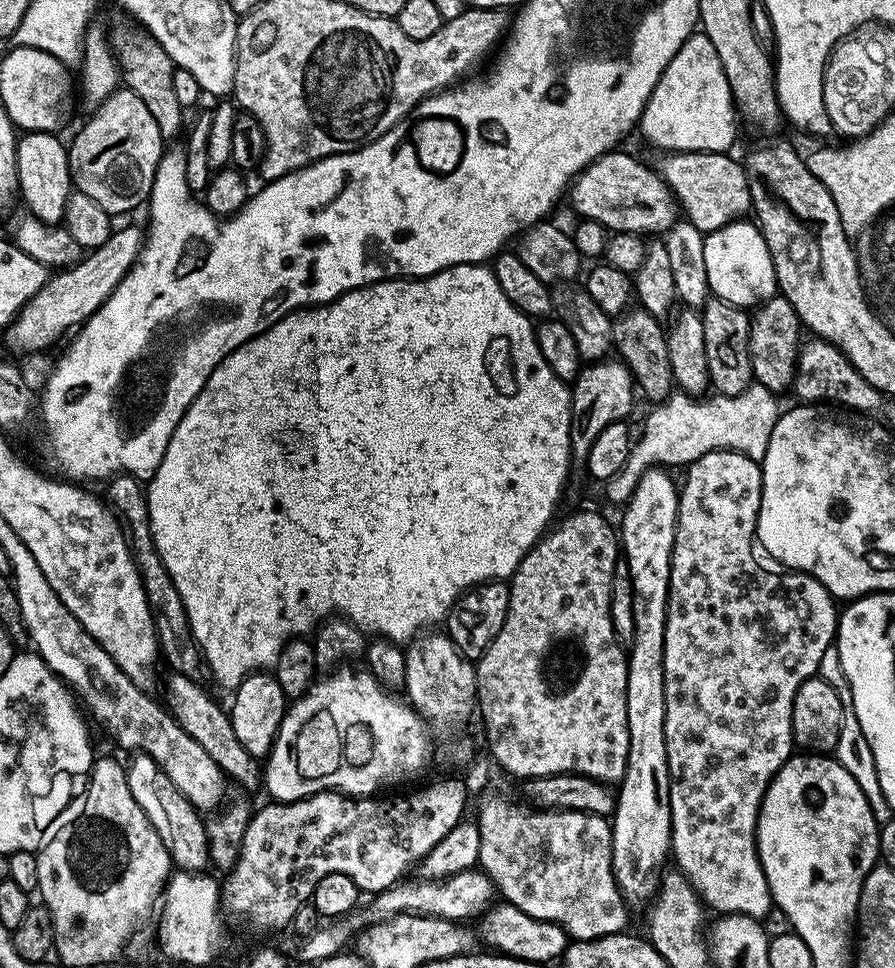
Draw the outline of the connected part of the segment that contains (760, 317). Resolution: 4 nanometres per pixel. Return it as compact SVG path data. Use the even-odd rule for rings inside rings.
M775 295L765 300L751 313L750 319L750 366L755 383L766 386L774 394L781 394L793 387L796 371L796 357L800 355L802 325L794 306L782 295Z

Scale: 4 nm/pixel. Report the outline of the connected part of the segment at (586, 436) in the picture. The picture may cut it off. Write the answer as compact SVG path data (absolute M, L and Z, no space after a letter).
M605 358L581 367L576 379L571 381L572 421L570 422L570 446L576 462L587 461L594 438L614 422L628 418L632 412L634 381L628 367L616 358Z

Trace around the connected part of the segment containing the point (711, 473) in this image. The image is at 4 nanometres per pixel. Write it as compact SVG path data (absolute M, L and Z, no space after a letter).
M721 450L707 452L693 464L687 465L688 477L684 488L678 492L676 510L676 533L672 547L672 569L670 570L670 590L668 591L668 613L666 614L666 638L664 639L664 693L666 694L666 758L668 759L668 785L670 786L670 818L672 819L671 859L675 867L683 872L701 901L716 914L749 916L763 921L774 906L772 891L762 870L760 855L756 849L756 816L760 803L770 786L772 776L794 752L792 739L792 703L798 686L820 671L822 654L833 647L836 638L838 619L837 601L807 572L785 571L785 576L767 572L756 561L758 553L756 523L762 502L762 474L760 464L740 452Z

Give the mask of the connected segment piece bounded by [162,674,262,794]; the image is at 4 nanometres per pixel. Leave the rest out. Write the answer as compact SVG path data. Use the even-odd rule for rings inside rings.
M169 675L169 680L164 684L163 703L168 711L172 713L173 719L180 724L182 730L194 738L199 746L218 764L224 772L225 777L229 781L232 780L236 784L241 784L243 791L252 794L252 791L262 784L262 768L258 763L257 757L251 756L246 750L246 746L242 746L242 742L238 742L238 738L234 738L234 730L232 729L232 718L227 711L224 712L218 705L212 701L212 696L203 688L202 685L190 676Z

